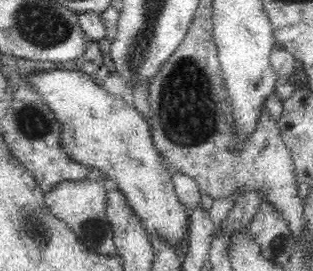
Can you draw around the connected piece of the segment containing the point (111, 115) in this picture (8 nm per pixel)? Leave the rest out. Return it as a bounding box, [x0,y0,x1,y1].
[25,70,189,244]

